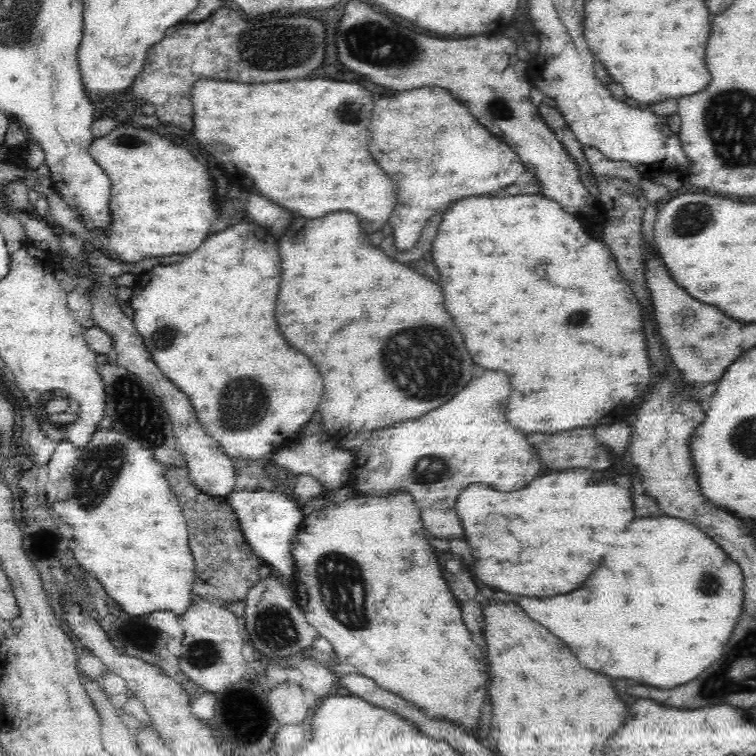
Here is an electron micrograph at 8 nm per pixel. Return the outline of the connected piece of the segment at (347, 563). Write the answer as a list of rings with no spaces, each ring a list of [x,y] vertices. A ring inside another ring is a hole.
[[[356,492],[356,494],[358,496],[350,496],[350,500],[326,500],[326,504],[322,504],[322,508],[318,508],[317,512],[309,514],[308,518],[303,518],[291,550],[296,564],[291,590],[297,600],[298,608],[301,609],[310,626],[316,629],[317,634],[332,644],[332,650],[340,665],[351,664],[356,668],[356,672],[371,678],[380,688],[396,693],[402,697],[402,700],[408,700],[414,705],[414,708],[420,708],[422,713],[426,712],[428,718],[437,715],[452,721],[453,724],[462,724],[462,728],[466,728],[466,733],[473,735],[480,724],[482,706],[486,704],[488,698],[488,688],[486,692],[480,692],[480,686],[488,684],[488,662],[482,650],[472,642],[468,628],[462,624],[458,606],[450,600],[452,594],[440,574],[440,564],[436,560],[435,549],[428,543],[420,510],[416,508],[414,498],[410,494],[396,494],[392,498],[384,498],[384,496],[366,498],[366,492]]]

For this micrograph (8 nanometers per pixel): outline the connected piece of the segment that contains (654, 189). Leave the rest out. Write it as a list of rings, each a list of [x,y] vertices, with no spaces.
[[[580,144],[580,149],[584,153],[592,172],[598,175],[624,177],[628,179],[630,183],[646,188],[646,190],[650,192],[648,196],[650,196],[653,201],[657,201],[654,200],[654,198],[660,198],[660,187],[654,183],[652,184],[652,179],[651,182],[648,182],[648,179],[646,180],[640,171],[636,171],[636,166],[633,164],[610,160],[607,156],[602,154],[602,151],[594,147],[581,146]]]

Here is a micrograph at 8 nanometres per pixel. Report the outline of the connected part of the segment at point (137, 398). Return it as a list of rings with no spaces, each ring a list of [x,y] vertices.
[[[117,364],[100,365],[97,371],[105,385],[105,414],[112,418],[112,428],[138,441],[144,449],[150,450],[160,465],[166,468],[187,468],[187,459],[179,450],[170,415],[153,393],[153,385]]]

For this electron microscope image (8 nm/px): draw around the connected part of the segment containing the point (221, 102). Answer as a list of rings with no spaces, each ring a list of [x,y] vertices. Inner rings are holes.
[[[310,78],[310,80],[278,80],[274,84],[234,84],[228,80],[206,80],[200,79],[193,84],[190,90],[190,101],[193,108],[192,132],[196,142],[218,162],[222,168],[230,174],[230,178],[256,194],[262,194],[270,198],[272,202],[294,210],[306,218],[320,218],[326,216],[328,212],[354,212],[360,222],[364,232],[376,232],[380,226],[388,222],[394,206],[396,206],[396,184],[382,172],[382,168],[376,164],[376,160],[368,152],[368,122],[372,116],[374,108],[374,98],[372,94],[358,82],[338,82],[338,80],[324,80],[324,78]]]

